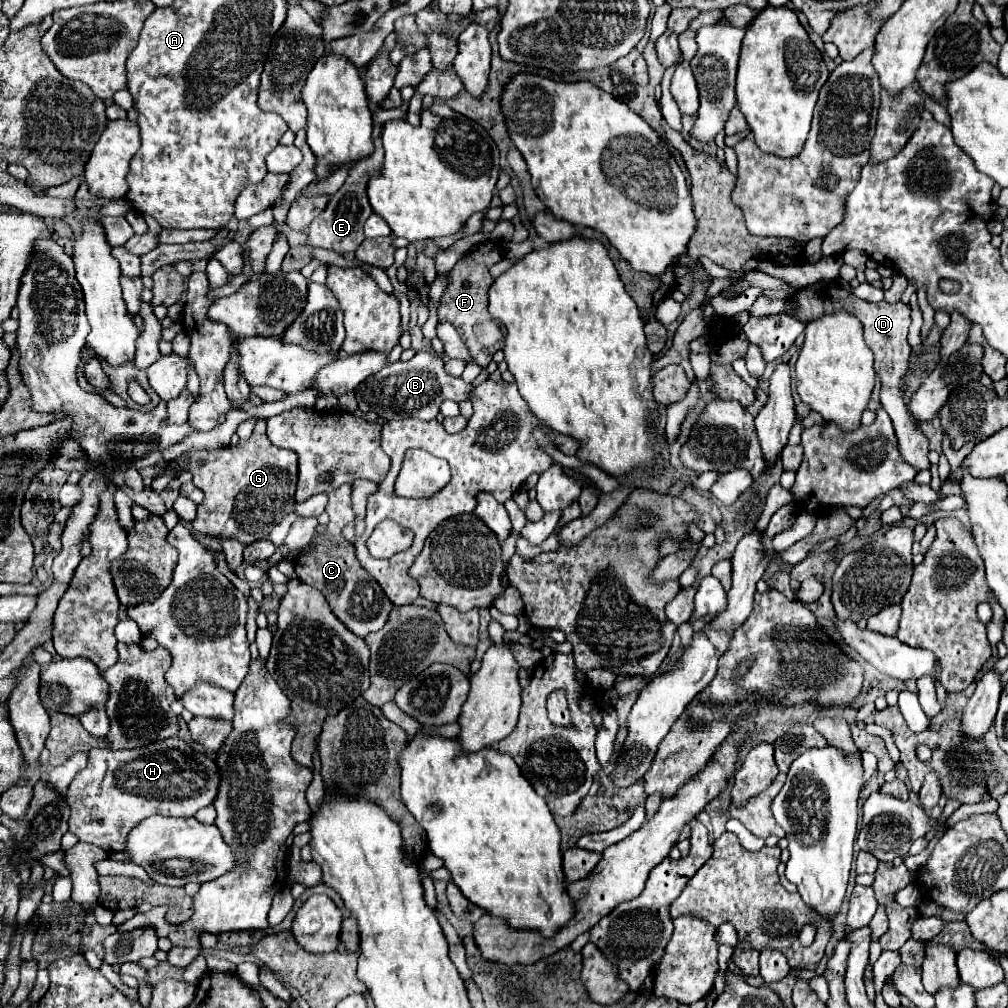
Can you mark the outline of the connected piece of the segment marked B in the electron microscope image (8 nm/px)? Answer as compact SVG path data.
M417 352L407 362L393 362L391 366L385 366L377 374L371 374L357 386L355 396L359 402L361 412L377 412L381 418L393 420L393 418L421 418L421 420L433 420L437 416L439 404L443 400L471 400L473 398L473 386L463 382L463 378L453 378L443 370L443 358L431 352Z

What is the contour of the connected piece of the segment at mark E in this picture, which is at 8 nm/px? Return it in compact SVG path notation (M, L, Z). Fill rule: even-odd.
M381 136L375 140L375 152L367 158L357 162L351 170L349 176L345 180L345 184L331 196L327 208L313 220L313 224L309 226L307 232L307 242L305 246L299 248L291 248L281 264L281 272L293 272L293 270L301 270L303 266L307 266L311 260L315 260L311 248L325 248L325 250L333 250L337 254L347 254L347 252L355 252L359 248L359 244L363 242L363 224L365 220L373 214L371 204L367 200L367 182L375 176L381 174L383 170L383 146L381 146Z

